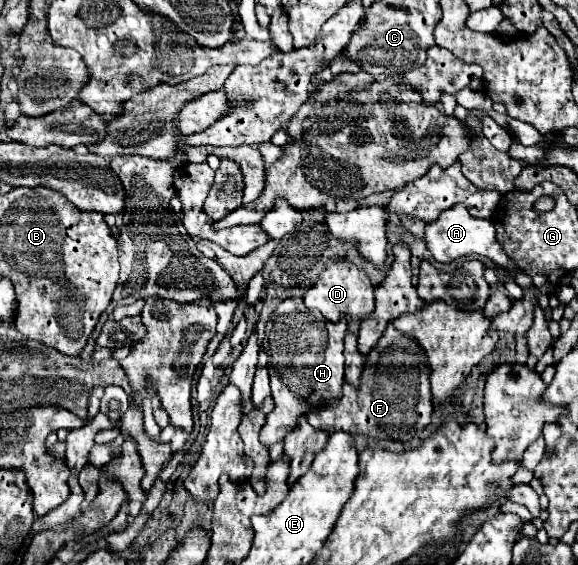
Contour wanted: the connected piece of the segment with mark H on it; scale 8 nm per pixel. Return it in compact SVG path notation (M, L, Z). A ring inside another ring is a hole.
M286 298L272 312L266 324L262 348L268 356L270 386L276 406L268 414L266 424L260 430L260 442L264 446L284 442L286 436L296 430L298 418L302 414L308 414L322 404L342 398L344 334L346 318L342 318L342 322L338 324L326 322L326 318L318 314L318 310L308 310L302 298Z

